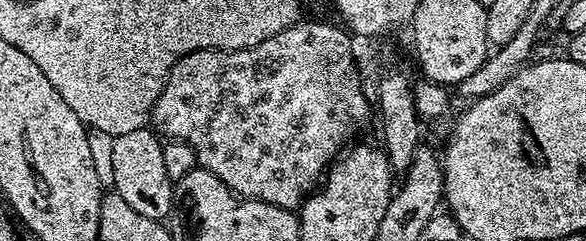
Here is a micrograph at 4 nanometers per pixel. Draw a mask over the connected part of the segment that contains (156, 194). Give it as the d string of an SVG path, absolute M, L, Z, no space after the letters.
M153 129L124 132L113 139L110 146L110 178L114 181L113 193L122 197L140 216L165 219L170 205L176 202L176 190L164 169L163 139Z

